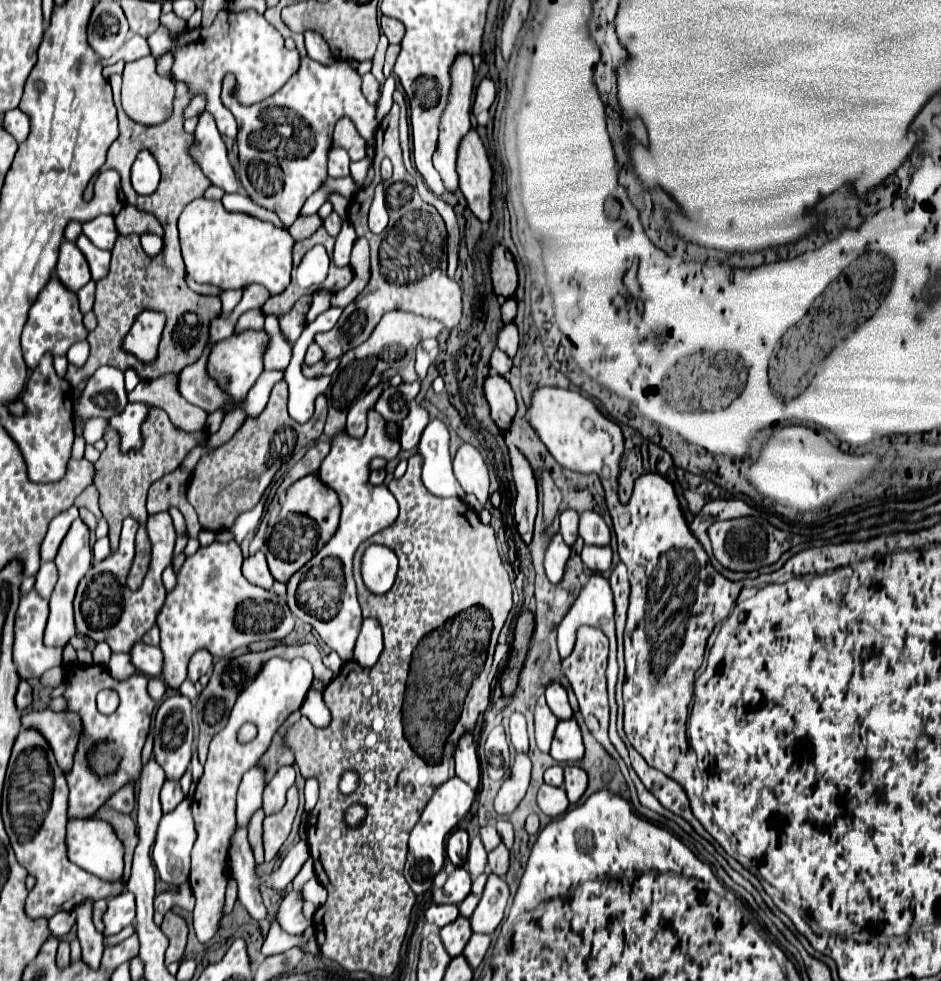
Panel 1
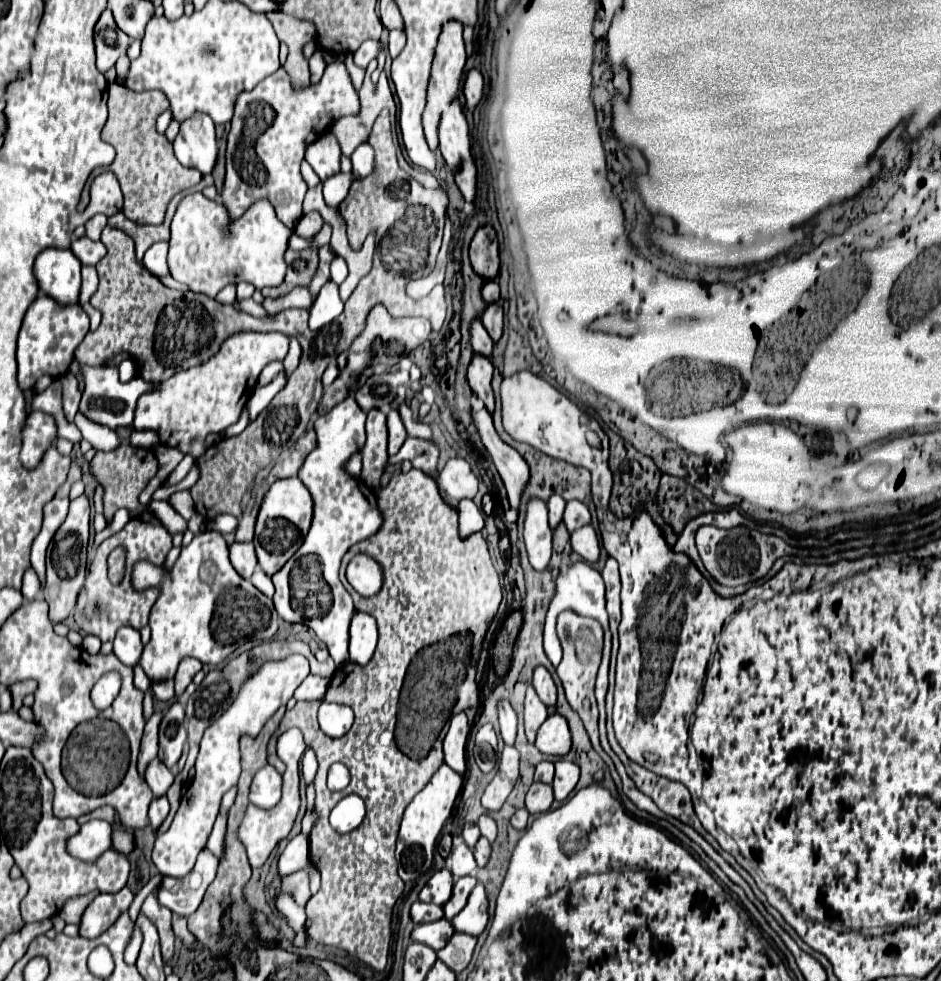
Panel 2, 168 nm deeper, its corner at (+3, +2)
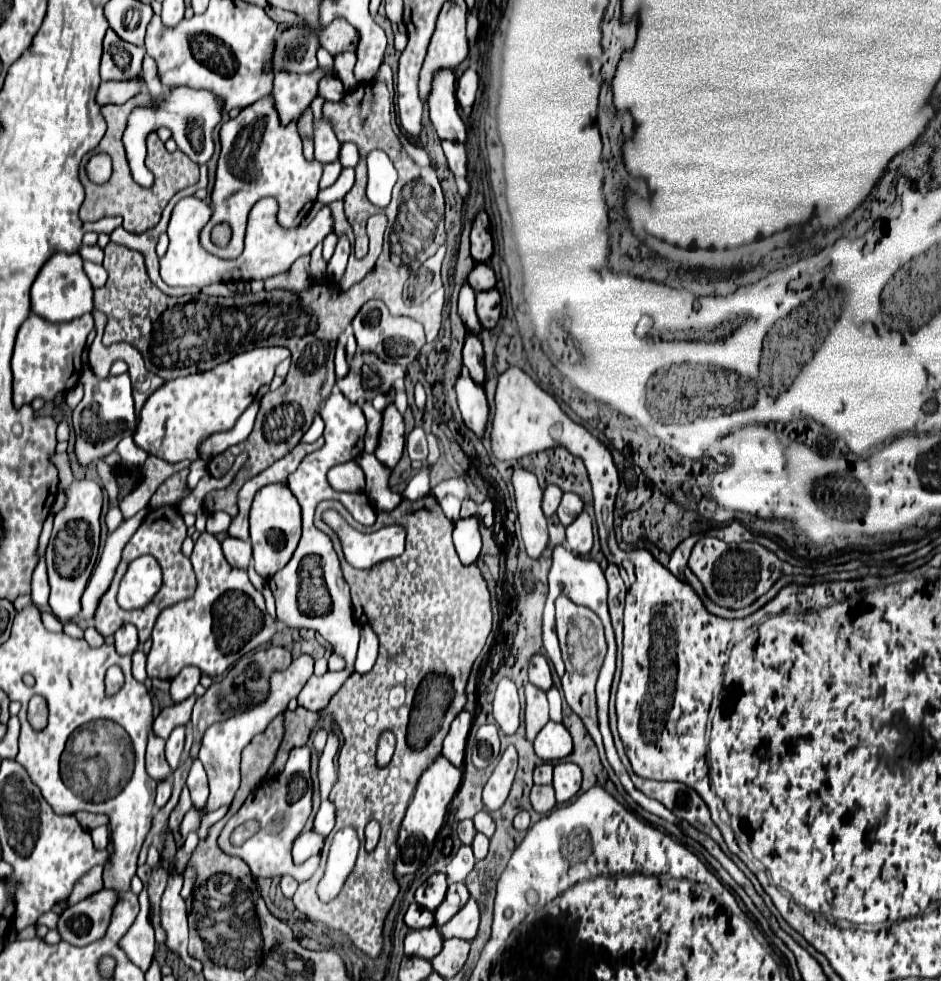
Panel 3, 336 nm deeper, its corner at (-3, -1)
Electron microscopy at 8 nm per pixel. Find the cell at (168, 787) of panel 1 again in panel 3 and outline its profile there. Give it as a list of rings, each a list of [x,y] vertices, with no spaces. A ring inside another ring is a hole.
[[[152,733],[148,739],[148,749],[146,749],[146,771],[154,781],[164,781],[172,773],[164,757],[164,741]]]

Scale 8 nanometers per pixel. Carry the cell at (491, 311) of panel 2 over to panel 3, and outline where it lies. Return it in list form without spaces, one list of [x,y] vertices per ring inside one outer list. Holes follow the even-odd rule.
[[[498,289],[482,291],[482,293],[476,295],[476,313],[478,313],[484,329],[494,329],[496,327],[496,323],[500,319],[500,313],[502,313]]]

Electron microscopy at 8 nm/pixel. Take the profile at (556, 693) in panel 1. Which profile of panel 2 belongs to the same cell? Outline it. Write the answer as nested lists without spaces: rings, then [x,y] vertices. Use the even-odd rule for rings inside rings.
[[[536,666],[534,668],[534,676],[532,676],[532,686],[538,692],[540,700],[546,706],[554,706],[556,704],[556,684],[550,676],[550,672],[544,666]]]

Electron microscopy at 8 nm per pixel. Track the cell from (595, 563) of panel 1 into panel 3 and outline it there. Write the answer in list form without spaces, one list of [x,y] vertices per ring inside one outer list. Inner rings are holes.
[[[580,513],[572,525],[566,527],[566,543],[580,555],[588,555],[594,545],[594,535],[592,535],[592,519],[588,513]]]

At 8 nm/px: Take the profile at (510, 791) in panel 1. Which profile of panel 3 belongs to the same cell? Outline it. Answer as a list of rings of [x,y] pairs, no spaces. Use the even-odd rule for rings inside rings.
[[[510,745],[504,751],[502,759],[498,761],[492,777],[488,779],[488,783],[484,787],[482,801],[484,801],[488,811],[500,809],[500,805],[504,805],[504,801],[508,799],[508,793],[510,793],[510,787],[512,787],[512,781],[516,775],[516,761],[518,761],[516,747]]]

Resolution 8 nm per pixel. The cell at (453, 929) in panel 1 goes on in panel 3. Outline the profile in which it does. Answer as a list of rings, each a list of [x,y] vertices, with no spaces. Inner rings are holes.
[[[436,925],[428,927],[428,929],[410,931],[404,939],[406,955],[418,955],[418,957],[426,957],[426,959],[436,957],[440,953],[442,945],[444,945],[444,939],[440,937],[440,931]]]

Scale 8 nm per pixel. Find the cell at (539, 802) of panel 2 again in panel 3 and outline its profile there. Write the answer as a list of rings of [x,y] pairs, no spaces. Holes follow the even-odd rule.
[[[534,785],[530,793],[530,801],[536,813],[550,813],[556,807],[554,799],[554,787],[552,785]]]

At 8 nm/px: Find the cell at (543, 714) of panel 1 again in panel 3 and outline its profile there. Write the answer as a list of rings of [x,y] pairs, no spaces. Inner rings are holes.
[[[526,685],[526,735],[530,741],[536,739],[540,729],[548,723],[548,701],[546,693],[534,685]]]

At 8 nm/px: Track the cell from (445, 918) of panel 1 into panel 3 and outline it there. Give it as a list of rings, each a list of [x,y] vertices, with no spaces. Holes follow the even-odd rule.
[[[412,903],[412,905],[408,907],[404,921],[406,921],[406,925],[408,925],[410,929],[424,929],[424,927],[434,925],[434,921],[432,921],[432,911],[428,911],[428,909],[424,909],[424,907],[416,905],[416,903]]]

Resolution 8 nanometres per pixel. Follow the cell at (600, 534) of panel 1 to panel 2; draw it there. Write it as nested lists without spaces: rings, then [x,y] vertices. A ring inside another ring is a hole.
[[[570,500],[570,502],[566,502],[562,522],[566,524],[568,530],[576,530],[578,526],[584,526],[586,522],[590,522],[590,510],[586,508],[586,504],[582,504],[578,500]]]

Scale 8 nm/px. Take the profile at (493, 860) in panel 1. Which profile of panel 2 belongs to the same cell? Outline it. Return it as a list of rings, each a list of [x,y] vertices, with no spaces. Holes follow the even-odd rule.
[[[480,836],[480,840],[472,848],[472,852],[474,852],[474,858],[476,858],[478,866],[484,866],[488,862],[488,858],[490,858],[490,842],[484,836]]]

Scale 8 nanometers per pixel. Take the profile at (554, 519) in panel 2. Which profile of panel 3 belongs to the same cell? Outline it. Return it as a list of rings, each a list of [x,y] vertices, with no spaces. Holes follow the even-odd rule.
[[[548,485],[544,489],[544,501],[542,501],[542,509],[544,509],[544,515],[546,517],[552,517],[556,513],[556,509],[560,507],[560,497],[562,497],[562,491],[556,487],[556,485]]]

